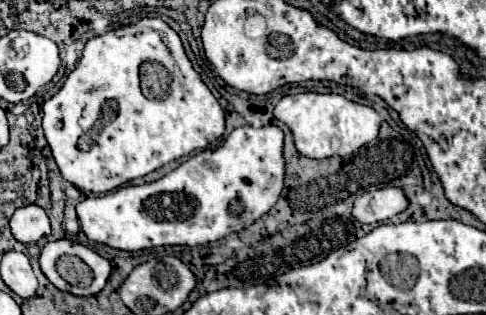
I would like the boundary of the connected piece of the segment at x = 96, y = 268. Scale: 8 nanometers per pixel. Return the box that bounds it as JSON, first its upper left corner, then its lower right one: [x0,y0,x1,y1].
[41,240,111,296]

